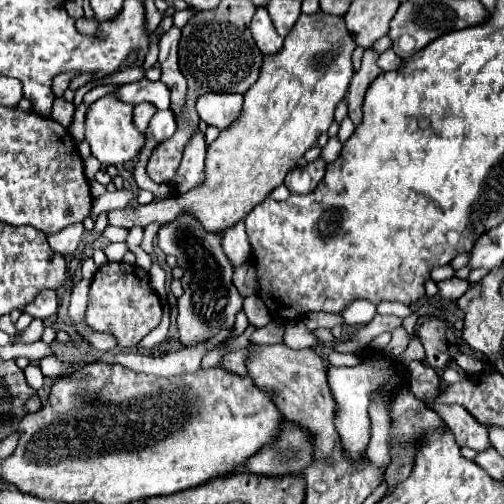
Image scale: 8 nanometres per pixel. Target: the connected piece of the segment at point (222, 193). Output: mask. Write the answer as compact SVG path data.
M300 15L294 29L284 39L284 47L274 57L266 57L262 63L262 73L258 81L244 93L242 117L224 129L218 139L206 149L206 179L202 185L186 193L170 193L164 199L156 199L148 205L128 205L108 213L108 225L118 225L124 229L146 227L150 223L168 225L174 223L180 213L190 213L200 221L200 225L210 233L224 233L224 229L234 227L242 221L256 205L260 205L268 193L284 183L288 171L296 167L296 161L316 145L320 133L326 133L334 121L334 109L348 91L352 79L352 51L356 43L346 29L344 17L340 15Z

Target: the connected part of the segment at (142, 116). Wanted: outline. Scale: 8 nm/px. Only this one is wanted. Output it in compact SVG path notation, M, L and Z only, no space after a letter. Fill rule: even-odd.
M138 103L134 107L134 125L138 127L138 131L144 131L146 129L150 117L154 117L156 111L158 109L154 109L154 105L150 105L150 103Z

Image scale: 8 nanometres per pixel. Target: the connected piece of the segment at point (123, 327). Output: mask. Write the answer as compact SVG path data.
M106 263L102 265L90 285L88 307L84 323L96 333L108 333L116 337L118 347L138 345L152 329L162 321L162 303L156 291L150 287L150 277L138 265Z

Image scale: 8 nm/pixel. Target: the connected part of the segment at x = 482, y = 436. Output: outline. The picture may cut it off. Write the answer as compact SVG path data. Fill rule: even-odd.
M434 405L434 411L444 419L448 429L460 447L470 447L474 451L486 451L490 447L488 429L478 425L474 417L460 405Z

